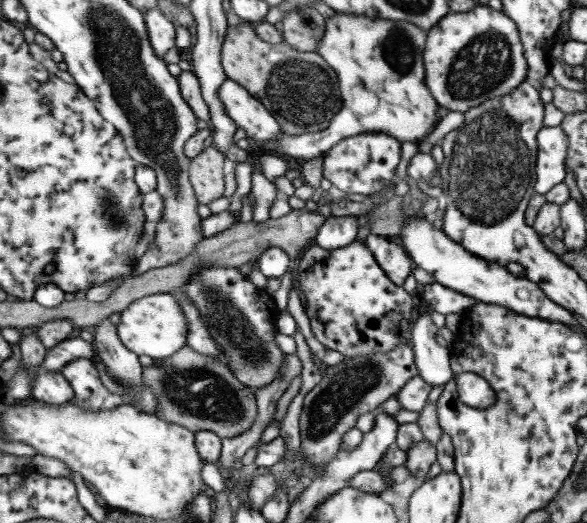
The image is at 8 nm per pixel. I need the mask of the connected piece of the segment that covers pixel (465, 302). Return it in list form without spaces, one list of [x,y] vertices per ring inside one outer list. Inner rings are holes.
[[[438,282],[426,284],[420,290],[420,296],[424,298],[424,302],[428,302],[428,306],[438,312],[438,314],[466,314],[468,308],[472,308],[476,304],[474,298],[458,294]]]

